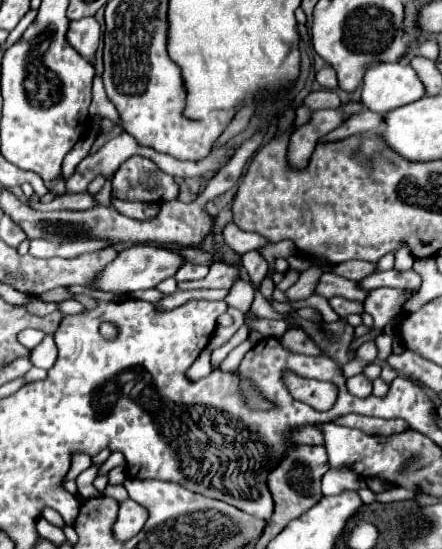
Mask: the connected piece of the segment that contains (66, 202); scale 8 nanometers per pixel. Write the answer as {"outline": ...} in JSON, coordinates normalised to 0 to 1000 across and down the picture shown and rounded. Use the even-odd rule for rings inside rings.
{"outline":[[[145,352],[140,359],[118,362],[113,370],[81,370],[72,377],[90,381],[90,384],[195,384],[204,377],[213,377],[213,355],[204,352]]]}

